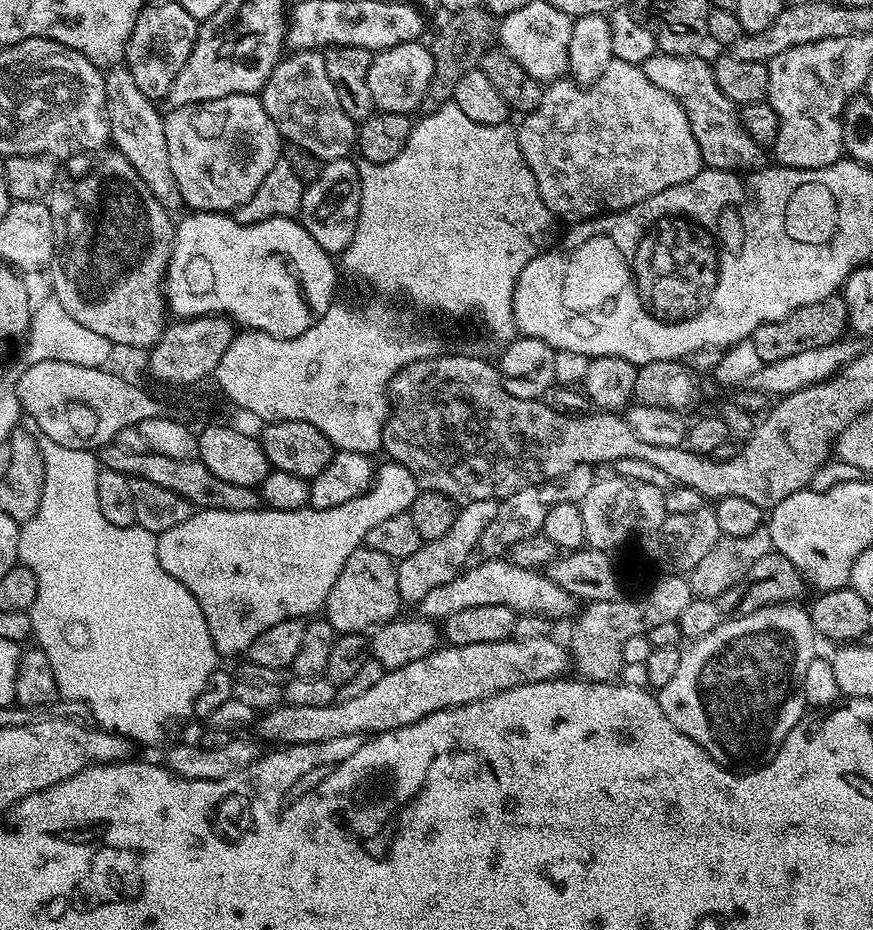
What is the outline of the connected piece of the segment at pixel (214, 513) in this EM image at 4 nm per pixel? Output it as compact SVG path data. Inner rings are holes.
M384 462L365 492L337 508L297 512L196 510L186 522L157 535L158 562L202 606L217 653L221 657L241 655L262 630L319 613L338 574L342 574L342 566L346 566L346 558L364 544L366 534L378 522L409 511L417 491L414 474L406 466Z

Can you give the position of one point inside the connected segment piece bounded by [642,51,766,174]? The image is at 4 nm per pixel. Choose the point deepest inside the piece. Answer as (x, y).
(724, 143)

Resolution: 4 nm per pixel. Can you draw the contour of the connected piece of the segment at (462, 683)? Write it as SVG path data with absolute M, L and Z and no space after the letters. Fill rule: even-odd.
M528 636L525 640L509 638L498 642L482 642L470 646L440 646L426 658L418 658L418 662L410 662L401 668L389 668L376 685L370 686L358 698L349 700L337 699L330 706L294 706L283 703L279 708L270 708L255 721L255 735L261 741L273 740L276 746L291 746L294 744L317 744L330 742L334 738L347 736L363 737L365 734L389 732L407 724L418 722L435 712L447 708L461 708L463 704L478 702L493 696L495 692L510 690L523 684L537 684L547 680L563 677L570 668L570 652L556 640L548 636Z

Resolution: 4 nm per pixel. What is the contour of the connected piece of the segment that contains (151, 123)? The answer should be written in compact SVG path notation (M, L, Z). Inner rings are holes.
M126 66L107 69L104 85L108 95L108 121L112 130L111 143L115 151L124 156L138 170L138 178L150 186L154 198L162 202L169 213L176 214L182 208L180 191L170 170L170 150L166 150L164 116L159 112L157 101L146 98L134 83L134 74Z

